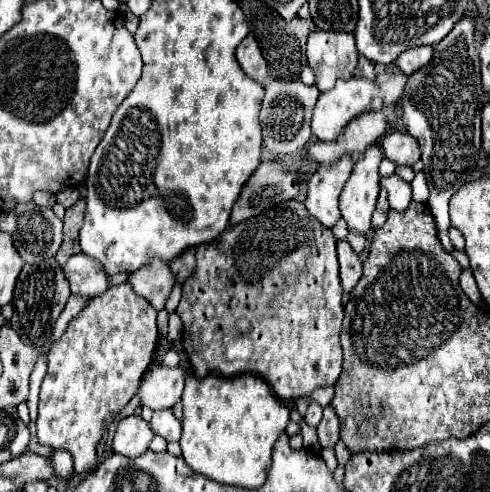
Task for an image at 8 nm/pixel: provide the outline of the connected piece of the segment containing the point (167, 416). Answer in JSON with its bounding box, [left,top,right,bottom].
[151,409,181,441]

